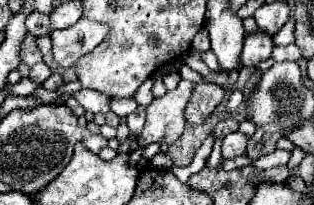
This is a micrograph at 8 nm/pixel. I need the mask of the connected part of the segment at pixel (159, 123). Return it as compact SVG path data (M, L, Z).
M182 80L176 90L166 92L162 98L156 98L146 108L146 124L138 136L138 148L144 148L152 142L174 144L180 138L186 126L186 120L182 118L182 108L186 108L192 88L192 82Z

